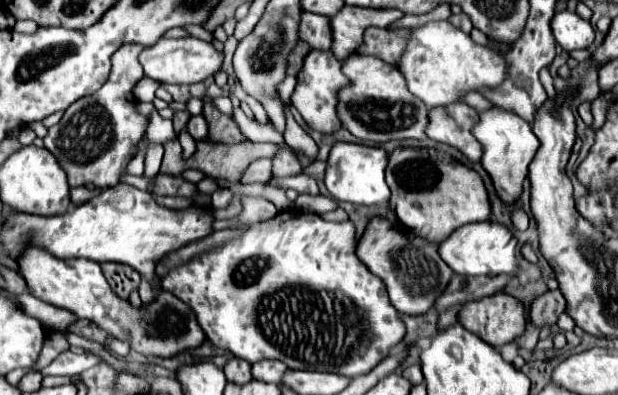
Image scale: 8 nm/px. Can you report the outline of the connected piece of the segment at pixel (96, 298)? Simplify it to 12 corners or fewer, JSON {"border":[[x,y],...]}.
{"border":[[19,259],[31,295],[143,355],[205,343],[195,311],[161,289],[119,297],[87,259]]}

